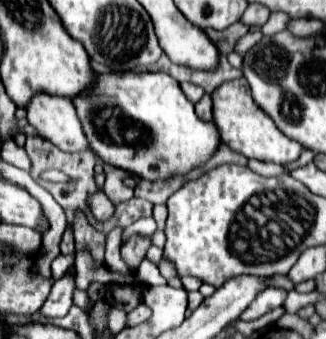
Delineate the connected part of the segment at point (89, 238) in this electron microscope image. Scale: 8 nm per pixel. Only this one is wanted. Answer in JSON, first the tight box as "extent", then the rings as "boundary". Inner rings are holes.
{"extent":[74,210,104,264],"boundary":[[[82,210],[76,212],[74,218],[74,238],[76,238],[76,248],[88,248],[94,256],[94,260],[98,264],[102,264],[104,260],[104,234],[98,232],[86,218],[86,214]]]}

